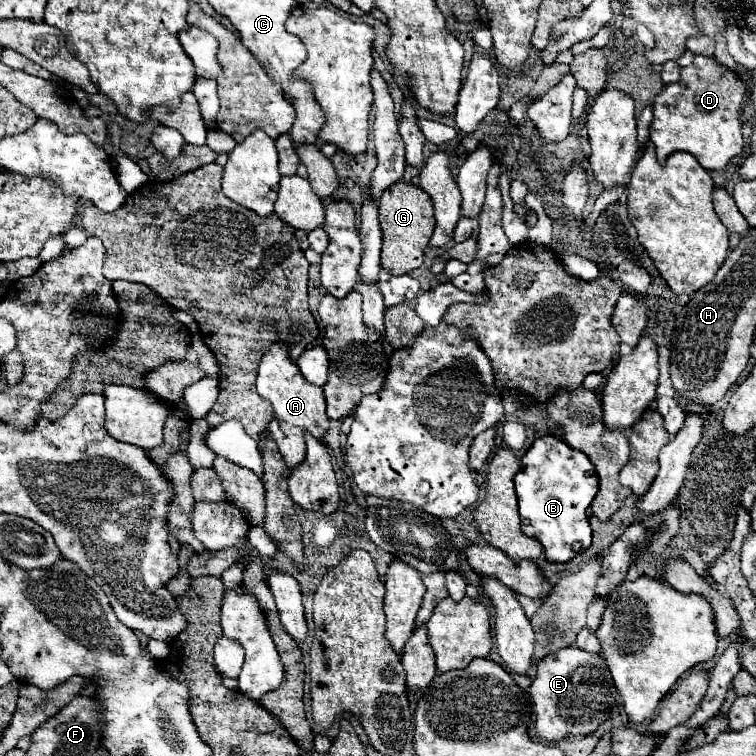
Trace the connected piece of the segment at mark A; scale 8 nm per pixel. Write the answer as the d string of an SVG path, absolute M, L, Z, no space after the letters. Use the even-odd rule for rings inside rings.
M273 343L273 347L263 355L257 373L257 393L273 405L273 421L269 423L269 433L275 439L279 453L285 463L293 469L305 459L305 439L303 433L309 431L313 437L323 439L329 429L329 417L325 415L325 395L323 389L311 385L301 375L295 361L289 359L287 347L283 343Z

